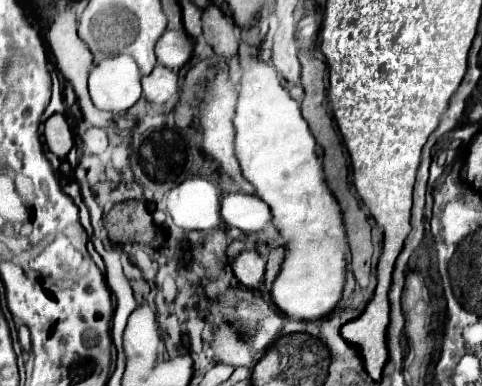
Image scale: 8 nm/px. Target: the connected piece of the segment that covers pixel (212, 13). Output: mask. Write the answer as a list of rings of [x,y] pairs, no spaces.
[[[210,4],[208,10],[204,10],[204,38],[212,46],[212,50],[224,58],[230,60],[238,54],[240,46],[240,34],[234,34],[234,24],[214,6]]]

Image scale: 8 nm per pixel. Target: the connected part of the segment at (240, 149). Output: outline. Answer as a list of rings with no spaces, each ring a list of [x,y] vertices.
[[[254,50],[238,54],[236,60],[242,70],[234,116],[236,158],[242,176],[254,184],[256,196],[270,206],[272,224],[278,228],[286,248],[272,286],[272,298],[290,318],[318,320],[340,302],[350,264],[340,204],[326,184],[322,162],[316,154],[316,140],[300,114],[300,104],[282,86],[274,66],[260,62]]]

